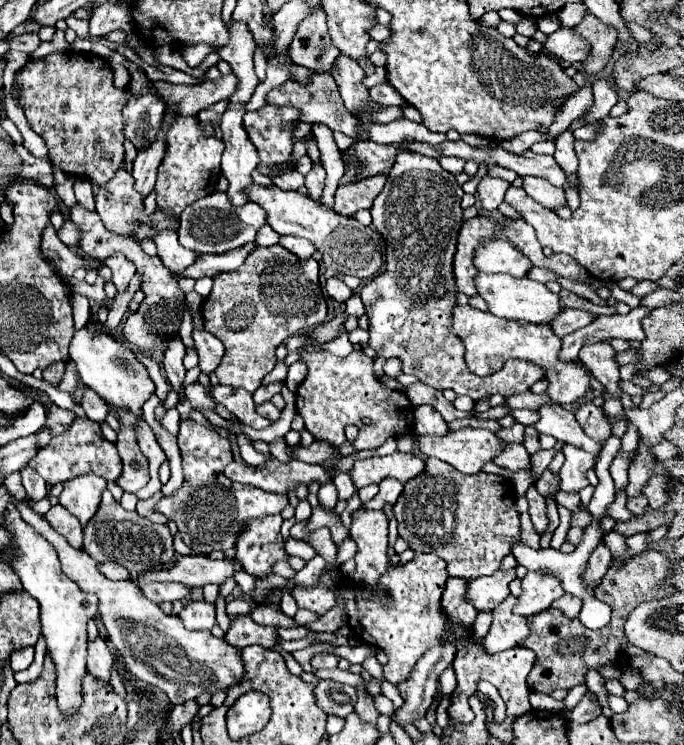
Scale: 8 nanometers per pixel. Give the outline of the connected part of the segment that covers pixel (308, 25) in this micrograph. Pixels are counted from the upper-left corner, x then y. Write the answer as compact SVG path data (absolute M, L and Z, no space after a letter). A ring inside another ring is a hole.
M323 8L313 10L313 14L309 14L299 24L293 42L289 44L289 58L297 66L309 68L313 72L325 72L325 74L335 72L339 52L333 46L331 36L327 32Z

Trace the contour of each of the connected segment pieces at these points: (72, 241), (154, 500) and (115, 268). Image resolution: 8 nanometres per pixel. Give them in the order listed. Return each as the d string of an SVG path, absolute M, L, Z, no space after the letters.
M67 220L67 224L63 224L63 228L59 230L59 238L61 242L65 242L69 248L77 248L79 240L81 240L81 232L77 230L77 226L71 224L71 220Z
M159 491L147 500L139 500L136 505L138 514L148 518L152 522L168 525L168 519L155 510L155 504L157 504L162 497L162 492Z
M111 256L107 262L105 262L111 272L113 272L113 284L117 288L117 294L123 294L127 288L129 288L129 282L131 278L135 276L135 268L129 260L125 260L125 256Z

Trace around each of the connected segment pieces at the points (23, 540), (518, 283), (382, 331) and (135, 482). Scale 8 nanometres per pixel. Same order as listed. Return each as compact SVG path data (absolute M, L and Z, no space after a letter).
M15 506L7 508L5 528L11 534L11 546L17 546L19 558L11 564L19 574L23 590L39 602L41 636L47 644L47 654L57 672L57 708L65 716L73 716L83 704L83 678L87 676L87 622L97 614L97 596L85 594L69 580L59 564L51 544L45 544L29 524L25 524Z
M479 274L477 292L487 302L489 312L499 318L527 320L531 324L549 324L563 310L559 294L553 294L551 290L547 290L545 284L533 282L533 280L517 280L505 274Z
M399 150L395 154L395 162L387 172L387 182L381 194L375 198L371 206L373 226L385 240L385 270L371 278L367 284L359 288L359 296L365 304L365 314L369 316L369 346L383 358L399 358L403 364L403 372L415 376L423 384L445 390L451 388L457 394L465 394L475 402L487 394L501 394L505 398L513 394L527 392L535 382L545 376L545 368L513 358L505 366L491 376L479 378L473 376L465 366L465 346L461 338L451 332L453 308L457 306L457 286L453 276L453 254L459 230L463 226L463 208L461 208L463 188L457 184L455 176L439 166L435 158L421 156L411 150Z
M121 410L117 412L121 416L121 426L123 426L115 444L123 460L123 474L117 480L117 484L125 492L135 494L139 488L143 488L149 482L149 460L143 456L143 452L137 446L137 438L133 432L133 424L137 422L137 416L129 416L127 412Z

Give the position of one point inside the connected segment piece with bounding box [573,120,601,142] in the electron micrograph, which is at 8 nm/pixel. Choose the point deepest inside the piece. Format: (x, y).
(590, 131)

